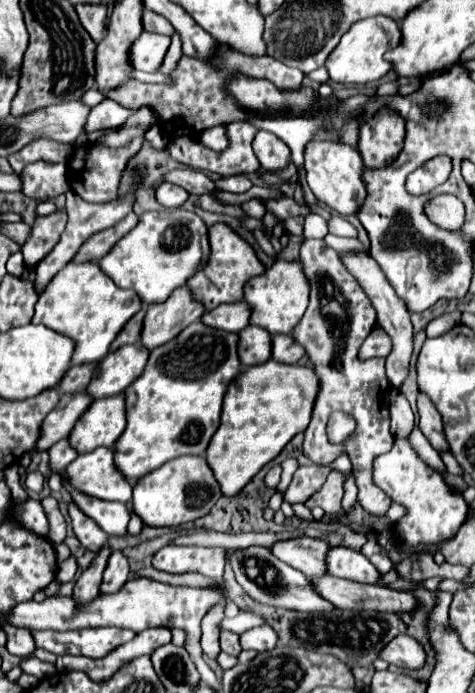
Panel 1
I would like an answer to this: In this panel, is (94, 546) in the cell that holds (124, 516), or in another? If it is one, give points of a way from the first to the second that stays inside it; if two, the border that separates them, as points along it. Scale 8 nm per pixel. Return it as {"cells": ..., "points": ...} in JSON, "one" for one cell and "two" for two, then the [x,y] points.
{"cells":"two","points":[[73,503],[81,509],[81,512],[84,512],[91,520],[94,520],[94,523],[97,523],[98,527],[103,532],[106,532],[108,537]]}

